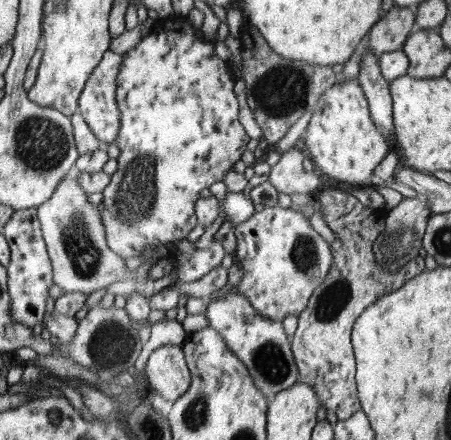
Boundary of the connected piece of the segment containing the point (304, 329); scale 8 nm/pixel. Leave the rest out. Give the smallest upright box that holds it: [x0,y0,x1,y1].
[290,189,426,420]

